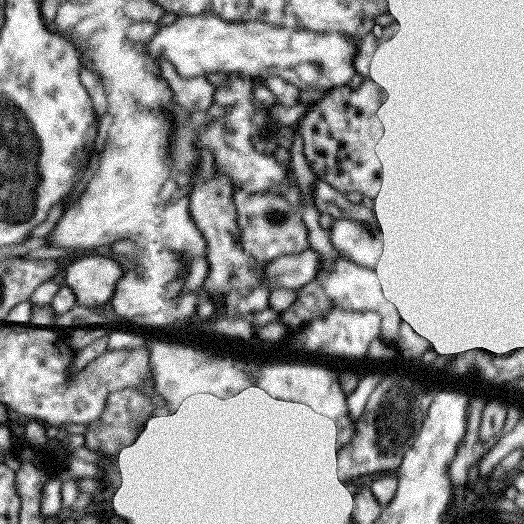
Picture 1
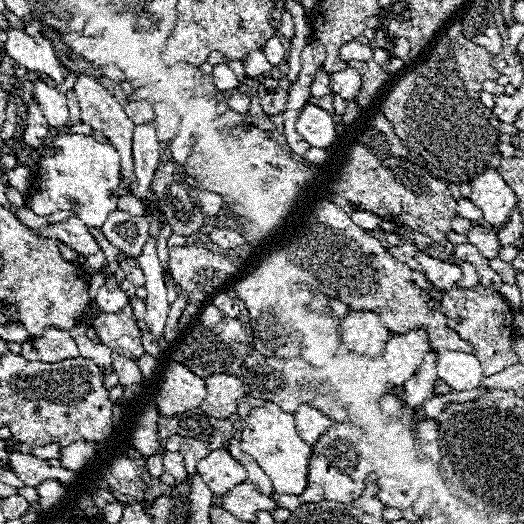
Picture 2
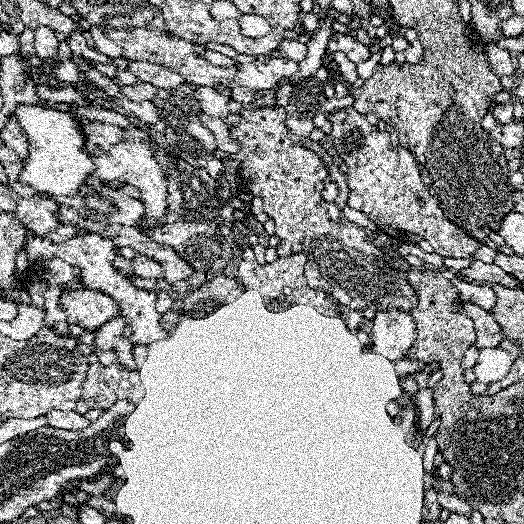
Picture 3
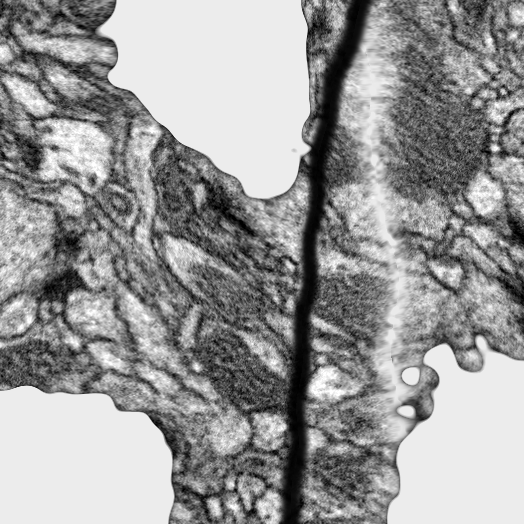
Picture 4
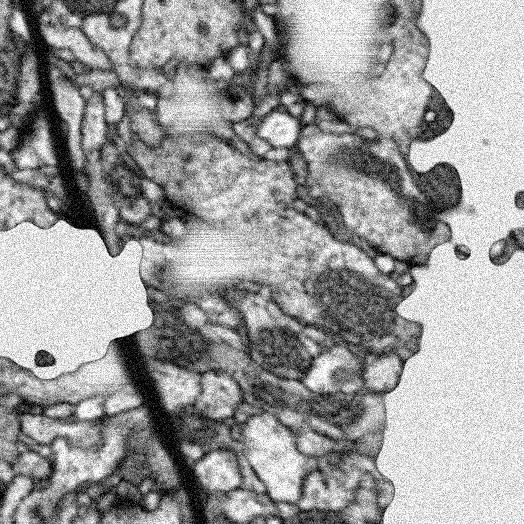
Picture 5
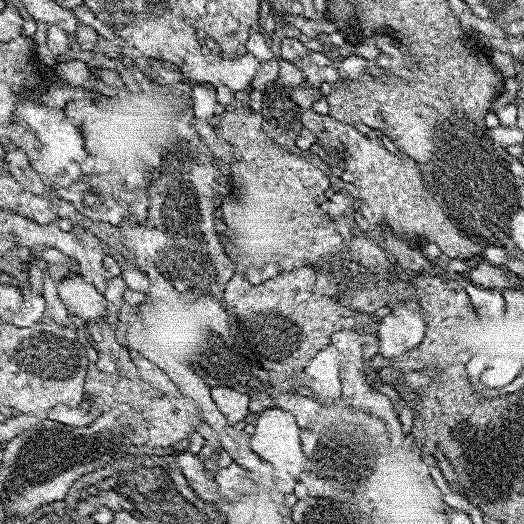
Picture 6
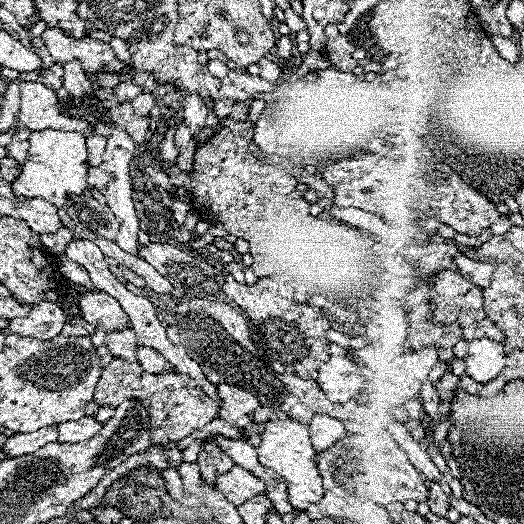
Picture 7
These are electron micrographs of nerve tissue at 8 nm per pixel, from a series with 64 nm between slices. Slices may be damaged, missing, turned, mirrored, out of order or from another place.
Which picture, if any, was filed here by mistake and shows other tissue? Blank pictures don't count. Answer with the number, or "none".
1

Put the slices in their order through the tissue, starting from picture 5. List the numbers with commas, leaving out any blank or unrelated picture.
5, 2, 4, 7, 3, 6

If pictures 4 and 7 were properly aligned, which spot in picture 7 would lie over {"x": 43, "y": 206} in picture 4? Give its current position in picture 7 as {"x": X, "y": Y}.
{"x": 18, "y": 222}

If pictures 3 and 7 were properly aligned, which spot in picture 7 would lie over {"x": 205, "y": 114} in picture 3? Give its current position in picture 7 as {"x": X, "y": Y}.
{"x": 183, "y": 129}

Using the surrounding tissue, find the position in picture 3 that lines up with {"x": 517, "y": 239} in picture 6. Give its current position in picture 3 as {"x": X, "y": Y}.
{"x": 511, "y": 241}

